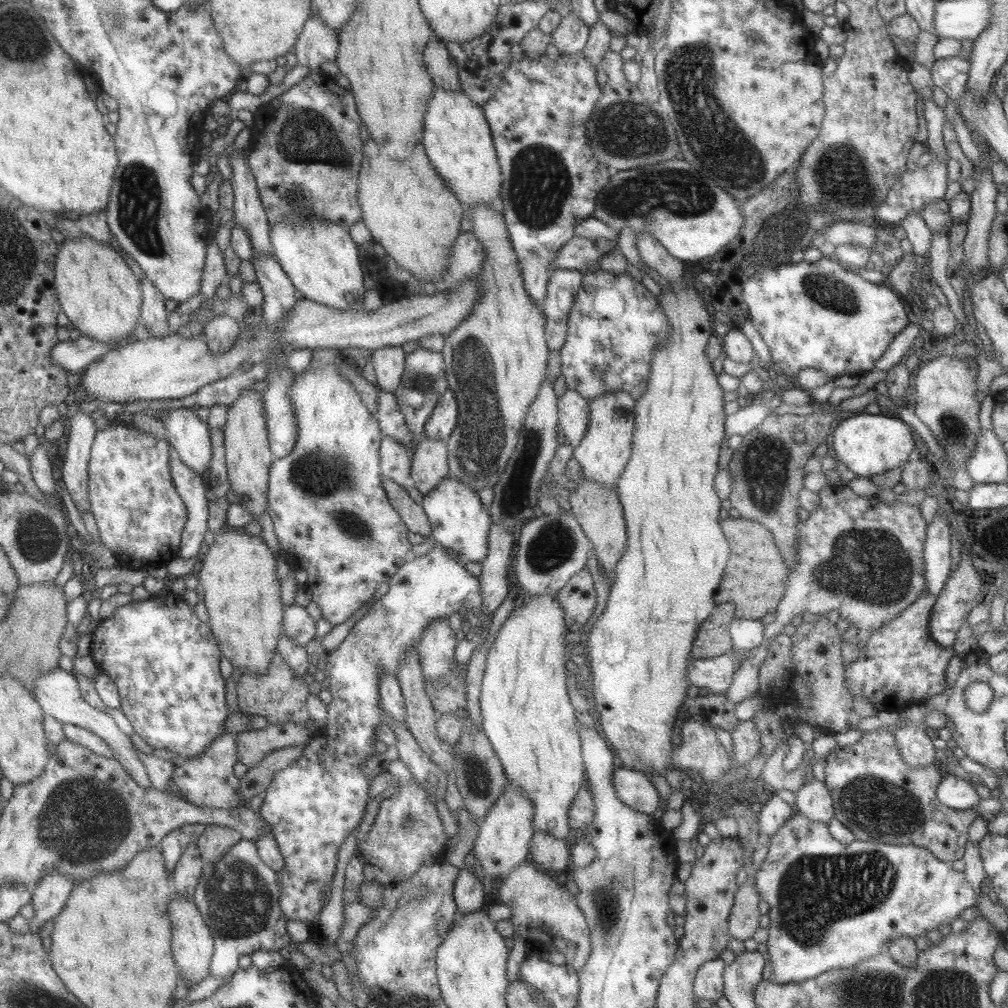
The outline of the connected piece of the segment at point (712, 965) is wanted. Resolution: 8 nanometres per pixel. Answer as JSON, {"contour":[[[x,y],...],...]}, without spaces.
{"contour":[[[720,958],[708,960],[697,969],[692,994],[695,1000],[715,1002],[722,996],[723,961]]]}

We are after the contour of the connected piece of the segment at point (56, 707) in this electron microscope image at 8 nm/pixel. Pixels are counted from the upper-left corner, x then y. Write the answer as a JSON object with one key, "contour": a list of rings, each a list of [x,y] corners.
{"contour":[[[57,667],[49,671],[49,673],[39,675],[33,681],[33,698],[39,704],[44,715],[51,716],[62,724],[73,724],[74,726],[89,730],[89,732],[101,738],[109,746],[109,749],[112,750],[112,760],[119,761],[122,768],[134,779],[134,782],[140,788],[149,789],[150,781],[143,767],[143,762],[137,759],[129,735],[123,734],[116,726],[113,718],[105,711],[92,708],[83,701],[79,687],[77,686],[77,679],[75,679],[73,672],[68,673]]]}

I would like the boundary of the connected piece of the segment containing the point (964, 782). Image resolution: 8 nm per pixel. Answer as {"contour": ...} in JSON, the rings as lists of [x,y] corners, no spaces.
{"contour":[[[953,775],[940,778],[936,798],[941,804],[955,810],[970,810],[980,799],[967,778],[961,779]]]}

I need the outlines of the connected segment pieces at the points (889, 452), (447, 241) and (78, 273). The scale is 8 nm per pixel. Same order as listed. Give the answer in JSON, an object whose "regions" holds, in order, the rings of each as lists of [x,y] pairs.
{"regions":[[[[858,410],[854,416],[841,418],[840,423],[832,430],[831,440],[836,460],[856,476],[862,477],[881,474],[903,466],[918,452],[915,448],[916,437],[910,426],[899,418],[881,413],[859,413]]],[[[370,138],[362,144],[362,154],[357,179],[357,200],[361,208],[361,222],[371,233],[372,241],[381,245],[385,255],[416,280],[437,281],[448,262],[450,248],[461,233],[459,223],[466,214],[466,209],[453,192],[445,187],[445,181],[425,156],[421,142],[407,145],[401,159],[385,160],[385,149],[373,144],[373,139]]],[[[81,236],[72,240],[63,239],[54,263],[54,288],[60,311],[68,318],[69,327],[76,328],[79,334],[99,343],[117,343],[119,346],[121,339],[133,334],[133,329],[140,322],[142,291],[139,280],[128,268],[124,258],[110,245],[96,242],[93,238]]]]}

